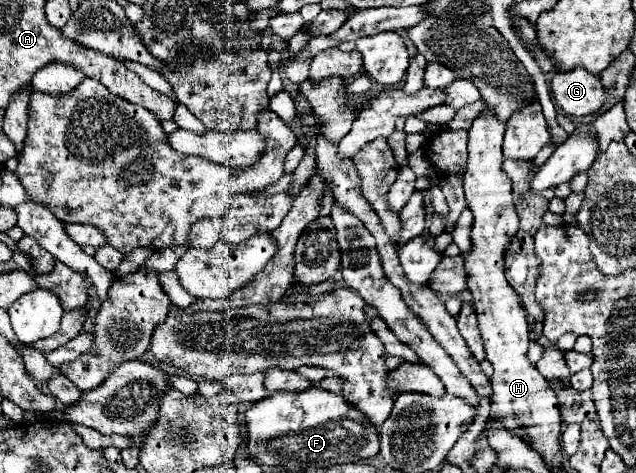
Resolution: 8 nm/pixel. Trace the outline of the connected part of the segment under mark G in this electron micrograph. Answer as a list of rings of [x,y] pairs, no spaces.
[[[577,67],[573,71],[555,73],[551,81],[555,103],[567,115],[589,115],[601,109],[605,91],[597,75]]]

